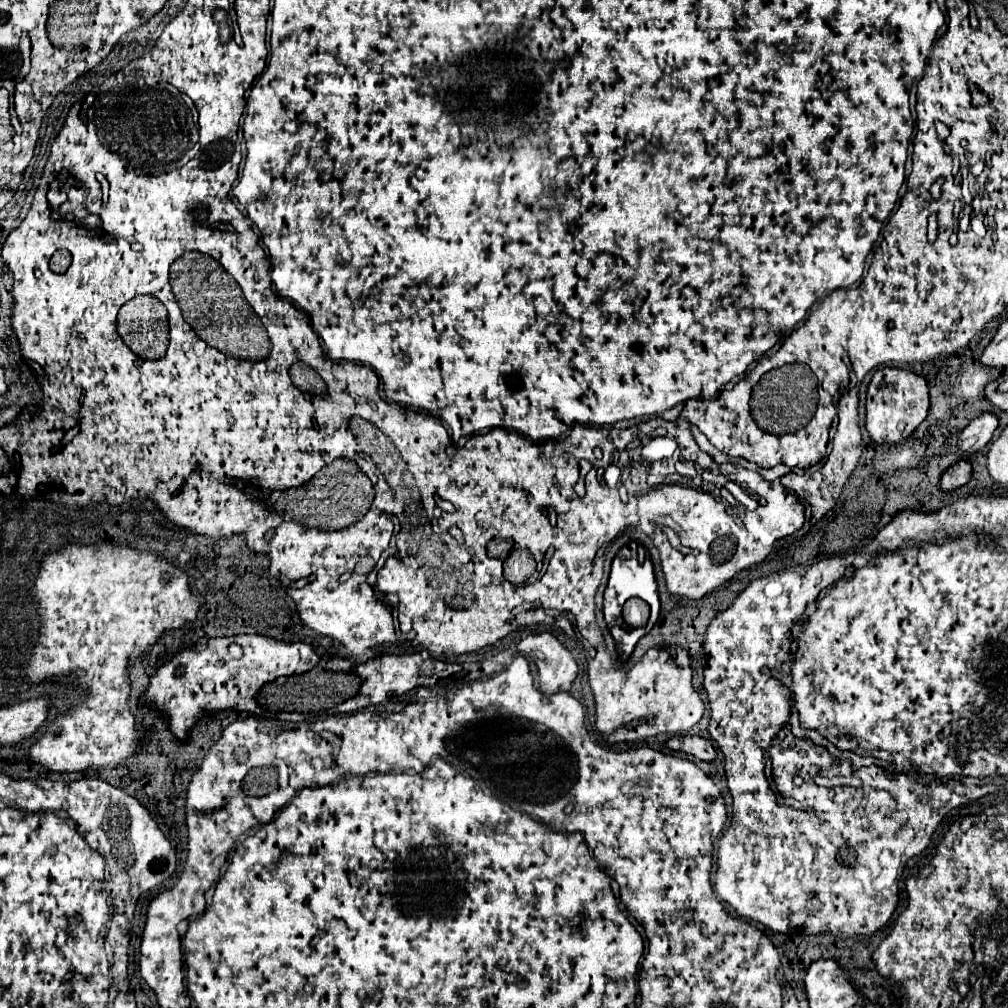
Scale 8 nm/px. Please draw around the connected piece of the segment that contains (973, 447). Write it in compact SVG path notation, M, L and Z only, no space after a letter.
M982 412L978 414L964 430L958 442L958 448L962 450L964 456L970 456L978 450L982 450L990 438L994 436L994 430L998 428L998 416L992 412Z

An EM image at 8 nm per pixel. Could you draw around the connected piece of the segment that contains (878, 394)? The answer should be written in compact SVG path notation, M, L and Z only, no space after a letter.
M880 368L874 374L866 394L866 430L878 444L900 442L920 426L928 414L928 406L930 398L924 376L902 368Z

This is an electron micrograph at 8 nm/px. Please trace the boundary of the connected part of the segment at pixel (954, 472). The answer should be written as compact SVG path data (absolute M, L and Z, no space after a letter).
M960 460L954 466L950 466L942 480L940 480L940 488L942 490L956 490L960 486L964 486L972 476L972 464L968 460Z

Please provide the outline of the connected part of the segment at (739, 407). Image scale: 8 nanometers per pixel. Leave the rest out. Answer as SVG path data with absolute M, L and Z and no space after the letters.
M746 372L746 376L732 390L724 390L716 400L692 400L692 402L688 402L682 410L684 416L680 418L680 422L684 422L684 426L690 426L690 424L698 426L716 448L722 448L722 452L726 456L746 458L746 460L756 462L760 468L771 468L777 465L776 434L760 432L756 422L750 418L748 400L751 398L755 384L756 378L748 378L748 372Z

